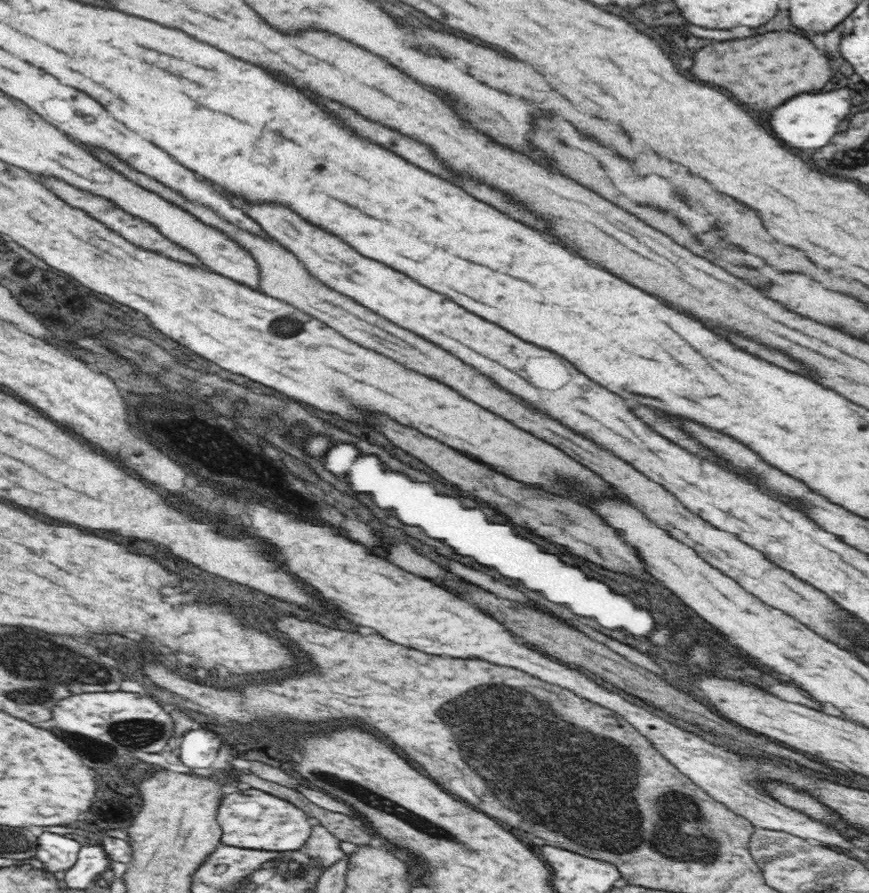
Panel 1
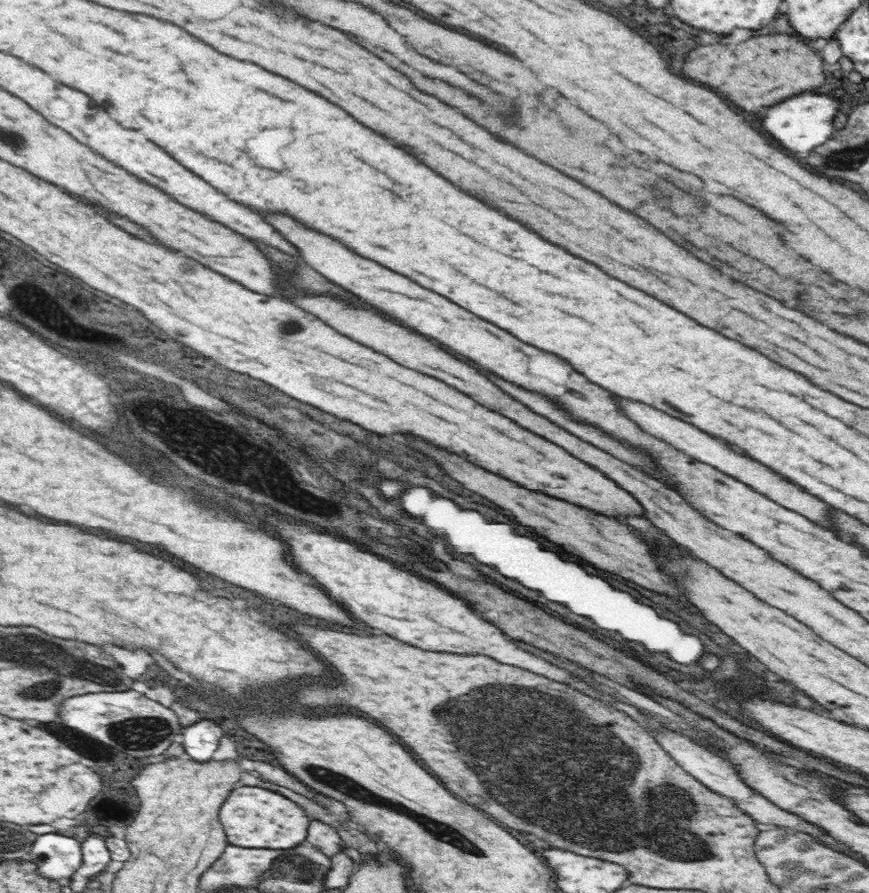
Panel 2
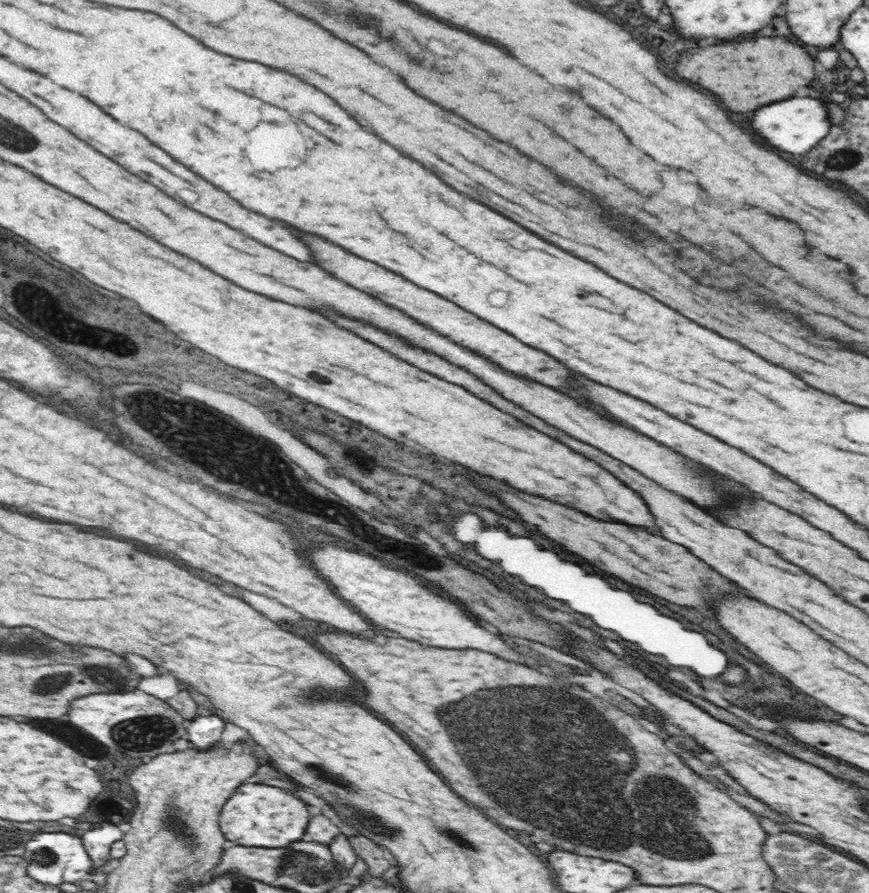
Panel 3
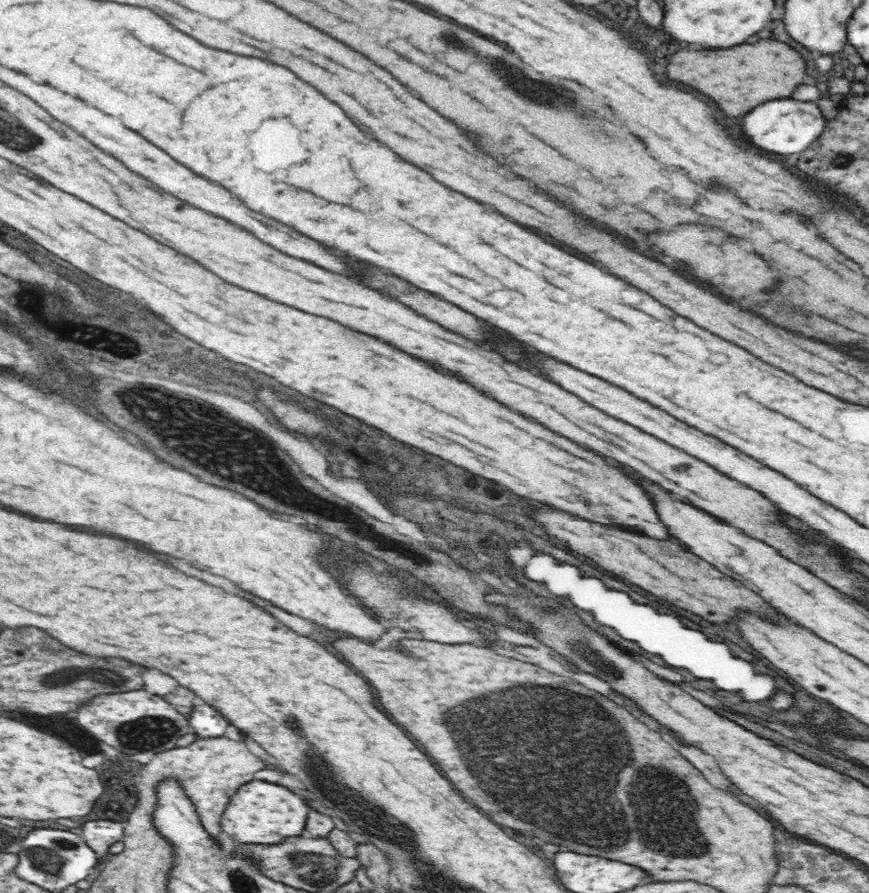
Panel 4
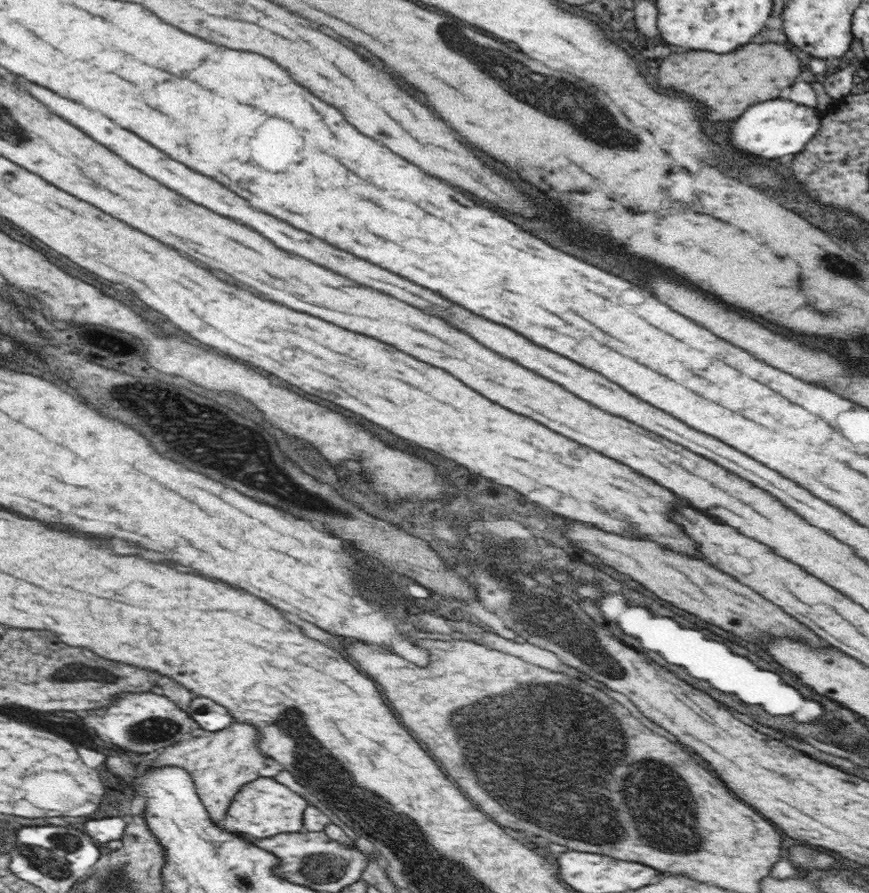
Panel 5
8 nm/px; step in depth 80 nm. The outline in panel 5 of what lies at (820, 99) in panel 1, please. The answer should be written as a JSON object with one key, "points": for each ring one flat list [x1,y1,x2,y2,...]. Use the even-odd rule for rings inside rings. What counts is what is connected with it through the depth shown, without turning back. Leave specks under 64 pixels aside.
{"points":[[766,100,762,104,750,106,728,130,728,142,748,156,774,160,786,154,796,154,804,150,804,144,819,131,820,114,814,108,800,106,790,100]]}

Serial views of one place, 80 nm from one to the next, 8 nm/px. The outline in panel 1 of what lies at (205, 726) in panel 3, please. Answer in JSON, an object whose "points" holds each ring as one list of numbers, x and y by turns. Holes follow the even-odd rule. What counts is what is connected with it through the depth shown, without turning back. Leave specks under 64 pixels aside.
{"points":[[198,728,190,730,182,737,178,749,180,762,190,768,192,773,208,776,211,774,211,765,216,760,216,753,220,750,220,736,212,730]]}

